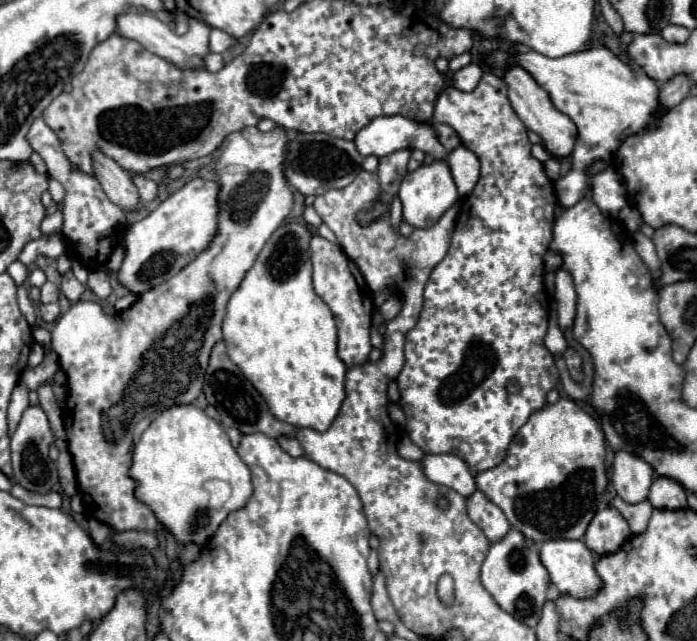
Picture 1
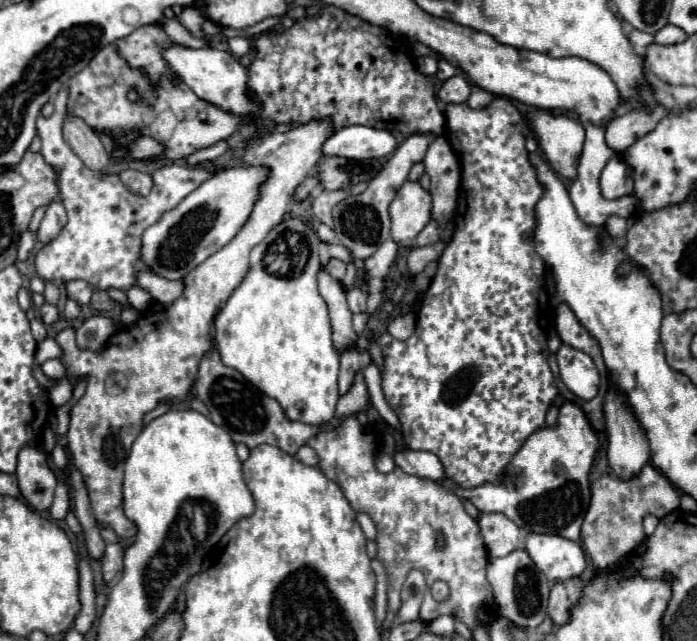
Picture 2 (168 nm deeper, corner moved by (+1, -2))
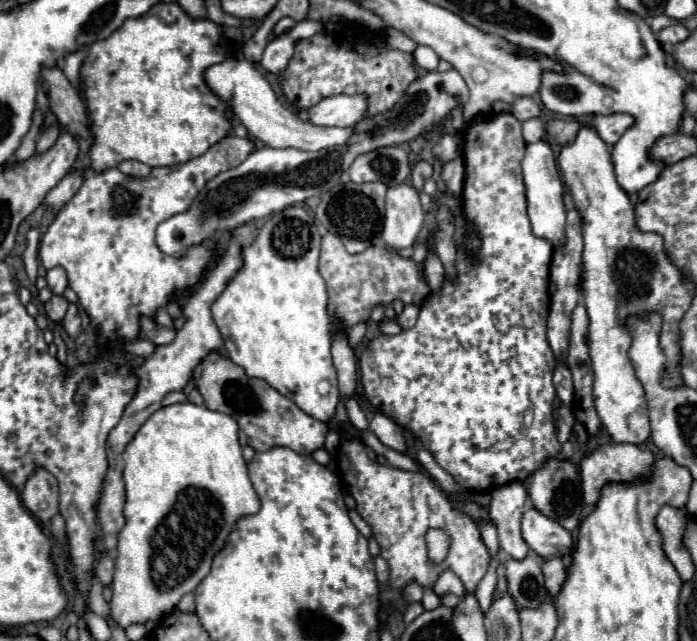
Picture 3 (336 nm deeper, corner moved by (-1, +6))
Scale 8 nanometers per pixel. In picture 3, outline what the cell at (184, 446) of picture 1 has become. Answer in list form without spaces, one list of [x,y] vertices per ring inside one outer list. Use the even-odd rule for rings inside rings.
[[[175,403],[155,411],[127,443],[123,451],[125,471],[123,479],[127,485],[125,501],[125,527],[117,537],[117,559],[113,575],[113,599],[111,615],[121,625],[133,623],[159,623],[169,615],[185,593],[195,591],[195,587],[205,579],[211,569],[213,557],[225,545],[237,519],[253,515],[259,511],[259,497],[249,481],[247,463],[241,453],[237,439],[237,423],[229,415],[219,411],[209,411],[195,403]],[[159,555],[167,567],[167,573],[153,569],[153,557]]]

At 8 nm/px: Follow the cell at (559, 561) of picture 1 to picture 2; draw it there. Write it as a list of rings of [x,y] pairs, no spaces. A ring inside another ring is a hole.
[[[531,533],[527,535],[525,549],[529,551],[537,569],[551,583],[579,577],[587,567],[581,545],[559,535]]]

